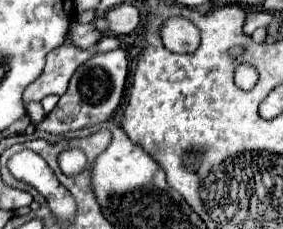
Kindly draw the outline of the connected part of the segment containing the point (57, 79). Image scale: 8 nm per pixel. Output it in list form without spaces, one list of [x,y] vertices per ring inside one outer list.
[[[63,43],[55,51],[47,55],[47,63],[43,73],[25,89],[23,101],[41,101],[45,95],[63,95],[67,91],[67,83],[75,69],[91,59],[95,51],[79,49],[71,43]]]

